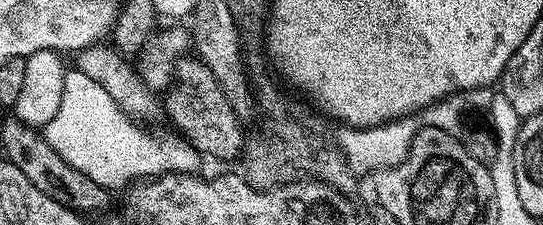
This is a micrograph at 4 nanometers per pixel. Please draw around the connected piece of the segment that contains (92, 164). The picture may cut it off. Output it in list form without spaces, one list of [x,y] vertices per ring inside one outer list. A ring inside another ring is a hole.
[[[71,70],[63,77],[61,106],[46,124],[45,135],[49,146],[53,146],[69,166],[81,170],[108,190],[123,190],[132,182],[166,176],[169,172],[195,174],[200,171],[201,154],[190,144],[179,138],[158,144],[142,130],[136,121],[120,110],[109,94],[105,94],[103,87],[93,82],[93,78]]]

